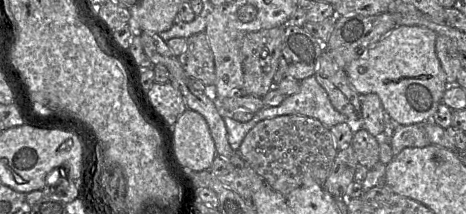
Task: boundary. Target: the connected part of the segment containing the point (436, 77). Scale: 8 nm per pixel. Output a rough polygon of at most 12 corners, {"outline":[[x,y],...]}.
{"outline":[[397,26],[345,72],[399,125],[447,88],[437,34]]}

